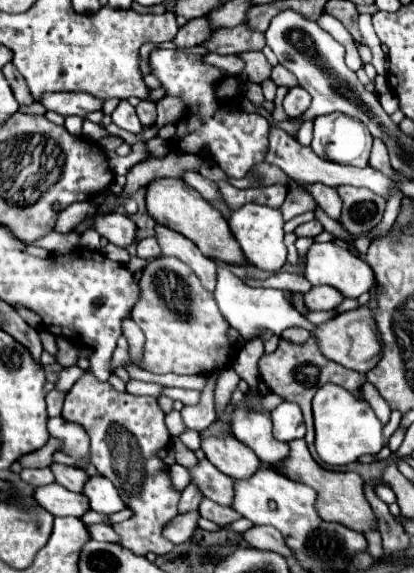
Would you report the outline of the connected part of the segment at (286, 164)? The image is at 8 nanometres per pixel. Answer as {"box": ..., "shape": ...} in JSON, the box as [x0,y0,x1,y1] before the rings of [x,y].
{"box":[265,127,397,197],"shape":[[[279,127],[269,129],[269,151],[265,155],[265,161],[271,163],[271,165],[277,165],[279,169],[283,169],[287,177],[297,181],[297,185],[311,185],[311,183],[321,183],[321,185],[329,185],[329,187],[355,185],[355,187],[367,187],[367,189],[371,189],[371,191],[375,191],[375,193],[379,193],[383,197],[387,197],[389,189],[397,189],[397,183],[393,179],[389,179],[387,175],[383,175],[381,171],[377,171],[373,167],[357,169],[357,167],[339,165],[339,163],[321,159],[311,147],[301,145],[293,135],[285,133]]]}

